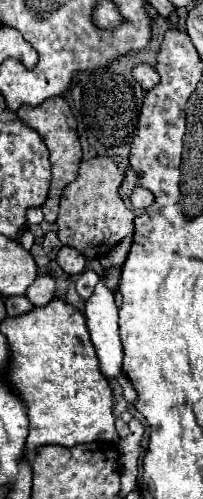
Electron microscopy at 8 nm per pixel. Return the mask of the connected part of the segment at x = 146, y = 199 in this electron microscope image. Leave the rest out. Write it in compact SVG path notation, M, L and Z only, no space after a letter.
M134 188L134 192L130 194L130 200L132 200L132 206L134 208L148 208L148 204L152 204L152 194L144 188Z

